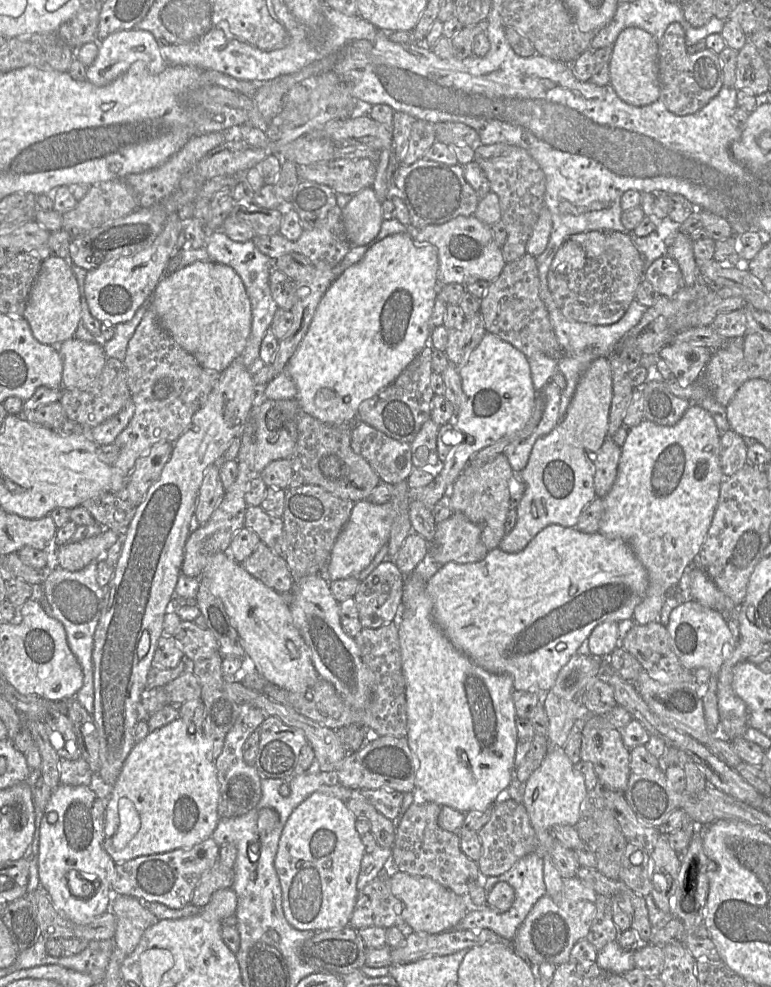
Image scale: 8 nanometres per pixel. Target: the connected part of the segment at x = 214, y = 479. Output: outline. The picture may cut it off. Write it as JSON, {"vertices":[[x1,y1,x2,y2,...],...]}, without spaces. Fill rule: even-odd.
{"vertices":[[215,463,207,468,199,488,194,512,195,523,199,526,208,522,226,491,220,479,219,465]]}

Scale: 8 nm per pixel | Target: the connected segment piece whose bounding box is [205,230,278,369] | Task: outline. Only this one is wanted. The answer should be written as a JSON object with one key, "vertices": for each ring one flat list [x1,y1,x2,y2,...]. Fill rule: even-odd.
{"vertices":[[223,230,207,233,205,248,210,260,233,268,245,286,251,305,252,327,247,345,241,354,241,359,245,367,250,369,255,360,259,358,262,340,270,328,274,314,278,309,278,305,272,297,269,284,270,272,275,260,263,254,255,246,252,239,246,242,236,242,231,240]]}

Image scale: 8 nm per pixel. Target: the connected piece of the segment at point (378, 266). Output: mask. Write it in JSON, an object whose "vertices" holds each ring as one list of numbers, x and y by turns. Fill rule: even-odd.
{"vertices":[[407,232,389,235,373,244,363,258,347,268,329,286,323,295,313,316,309,329,298,345,295,353,287,362,285,369,294,381,297,388,297,399,301,408,317,420,334,426,341,426,358,418,359,405,367,399,374,397,380,391,395,381,401,372,421,353,426,345,430,345,430,317,432,315,435,299,439,292,440,284,438,274,438,250,429,242,416,242],[324,389,334,392,334,398,325,400,321,397]]}

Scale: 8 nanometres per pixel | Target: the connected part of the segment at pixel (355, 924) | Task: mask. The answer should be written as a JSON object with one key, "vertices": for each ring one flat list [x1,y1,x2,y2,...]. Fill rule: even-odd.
{"vertices":[[383,873,370,882,361,892,358,892,358,898,350,918,350,926,356,930,377,926,388,929,393,926,405,928,402,917,403,903,393,895,390,889,388,874]]}

